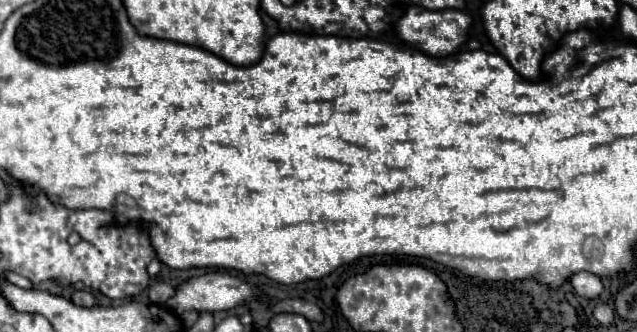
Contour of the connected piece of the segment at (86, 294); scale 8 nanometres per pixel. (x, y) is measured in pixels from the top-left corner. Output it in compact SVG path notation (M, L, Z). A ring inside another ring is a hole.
M75 290L73 296L71 296L71 300L77 306L87 306L87 308L91 308L91 306L97 304L97 296L93 292L89 292L89 290Z

